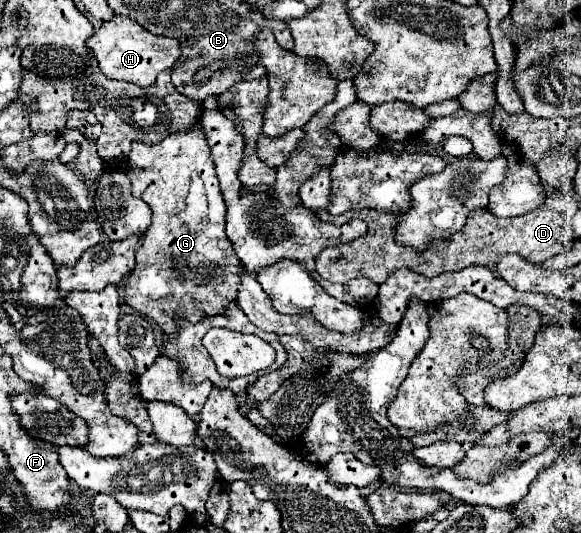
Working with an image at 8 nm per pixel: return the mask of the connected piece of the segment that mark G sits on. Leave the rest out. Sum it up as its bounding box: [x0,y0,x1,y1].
[124,125,240,335]

